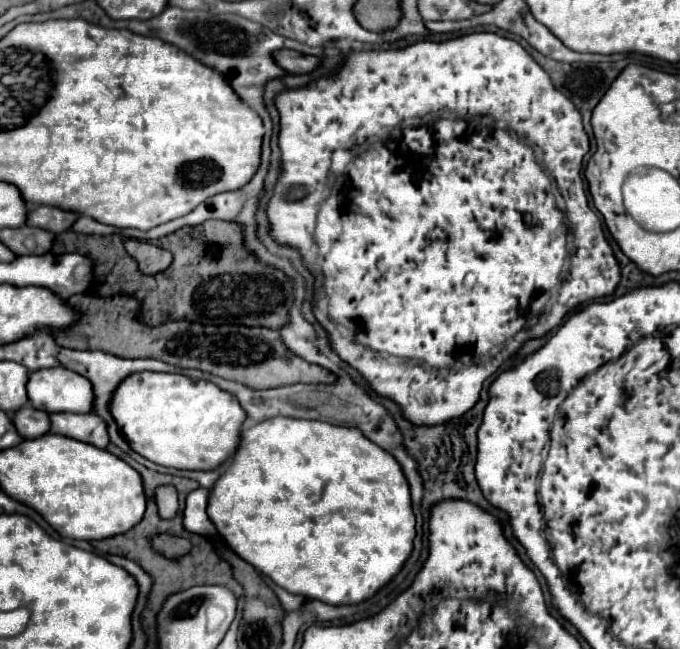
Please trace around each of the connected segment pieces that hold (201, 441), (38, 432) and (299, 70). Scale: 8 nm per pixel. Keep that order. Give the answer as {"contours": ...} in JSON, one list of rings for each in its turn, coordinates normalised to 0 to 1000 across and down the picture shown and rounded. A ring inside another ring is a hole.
{"contours":[[[[200,573],[168,601],[162,638],[176,656],[194,693],[206,703],[253,721],[312,724],[347,696],[362,635],[350,616],[303,586],[279,586],[268,576]]],[[[32,626],[26,635],[18,635],[18,647],[35,675],[56,675],[74,663],[71,638],[47,626]]],[[[406,77],[400,83],[400,89],[415,108],[429,111],[429,114],[450,114],[468,102],[465,86],[450,86],[450,83],[432,80],[432,77]]]]}

